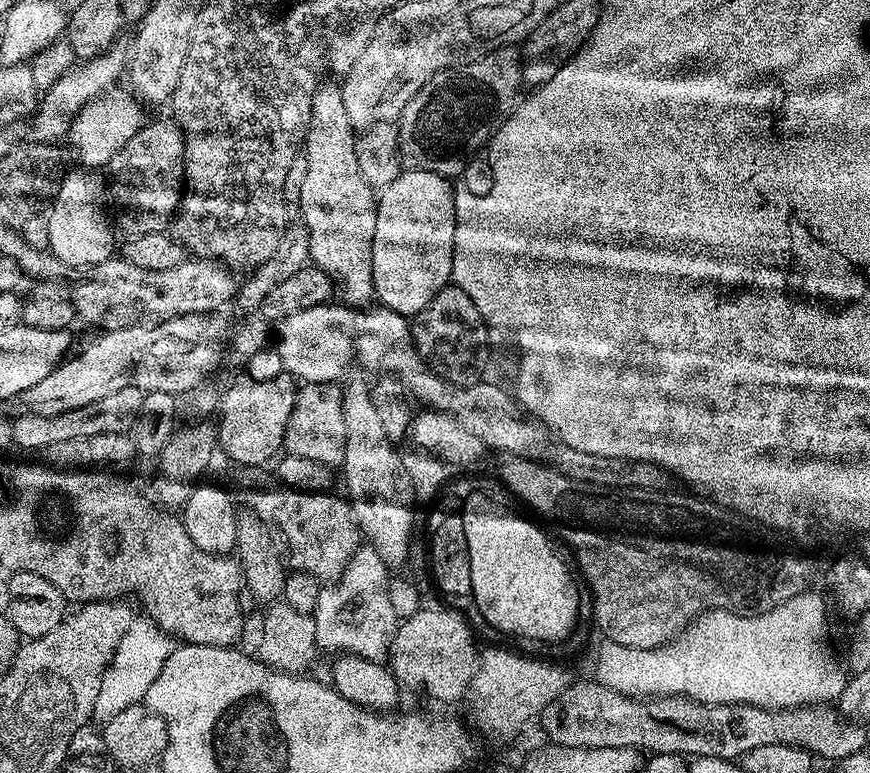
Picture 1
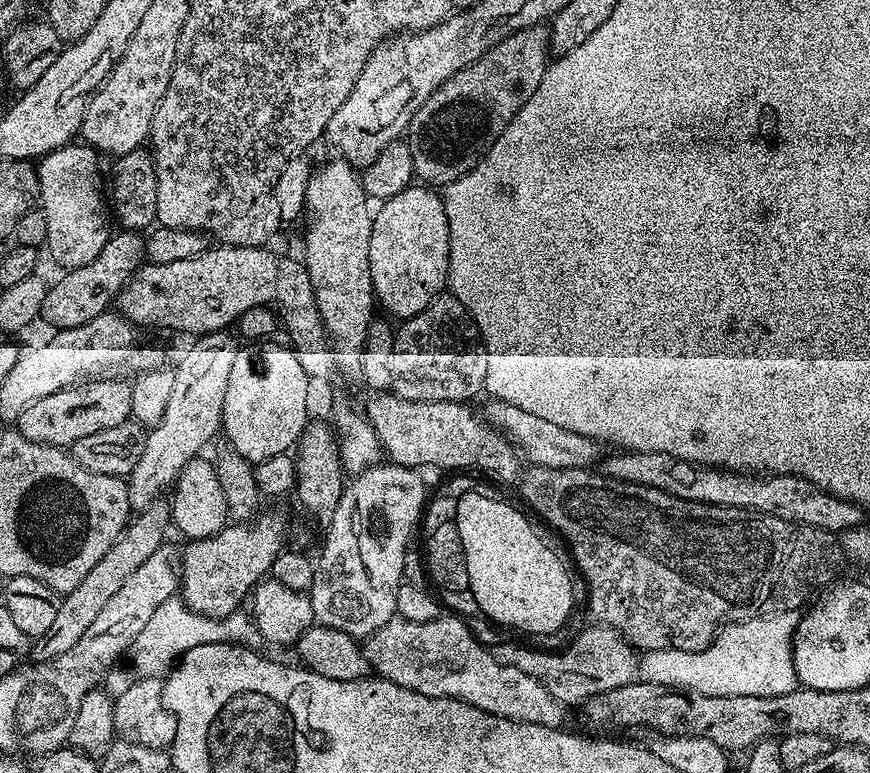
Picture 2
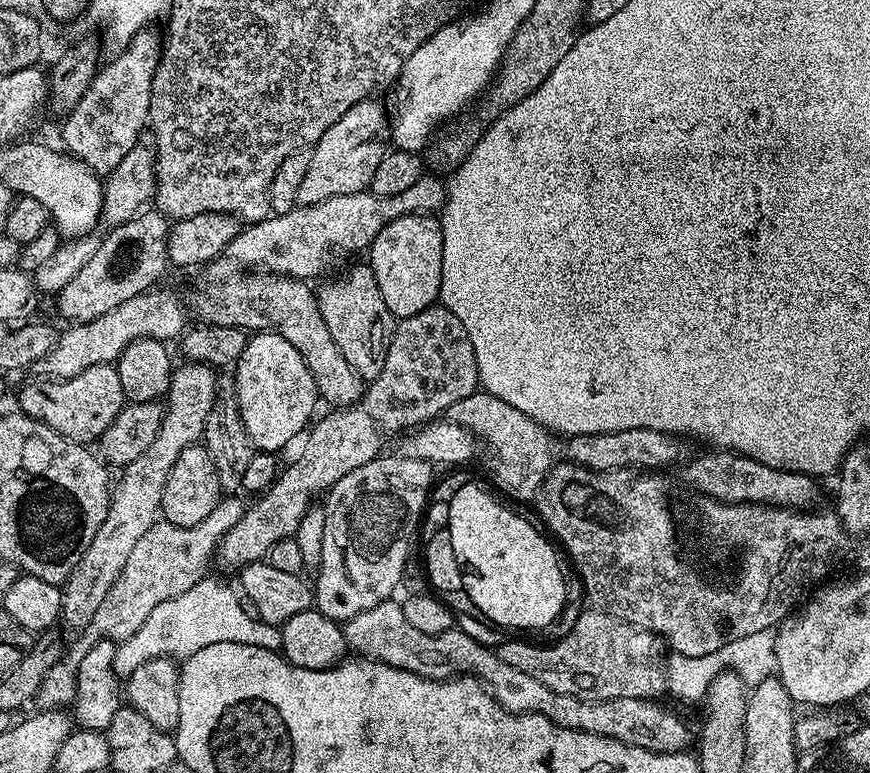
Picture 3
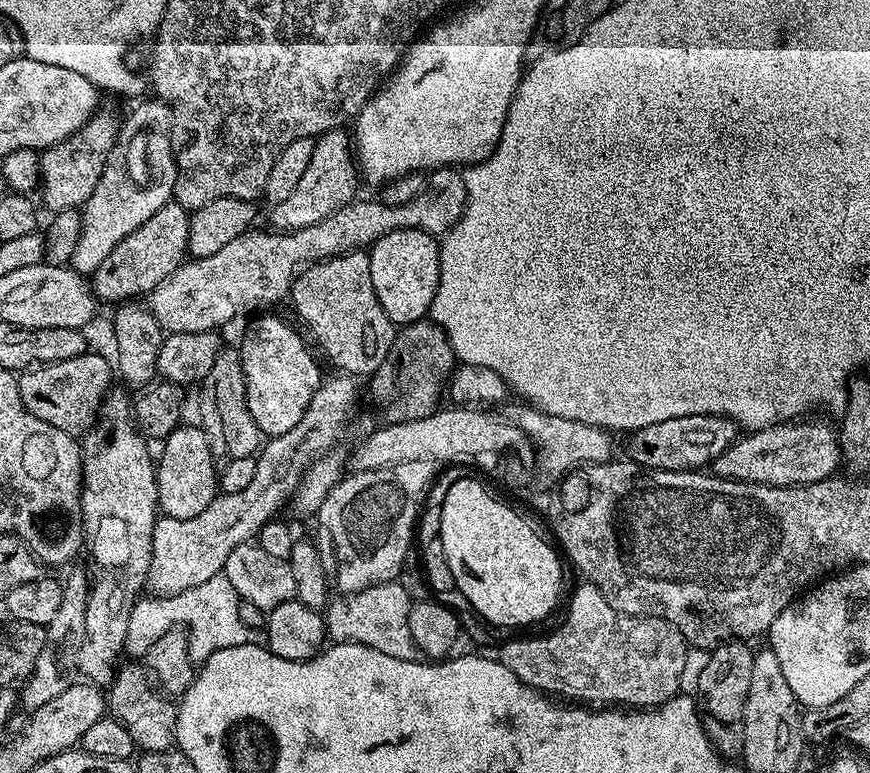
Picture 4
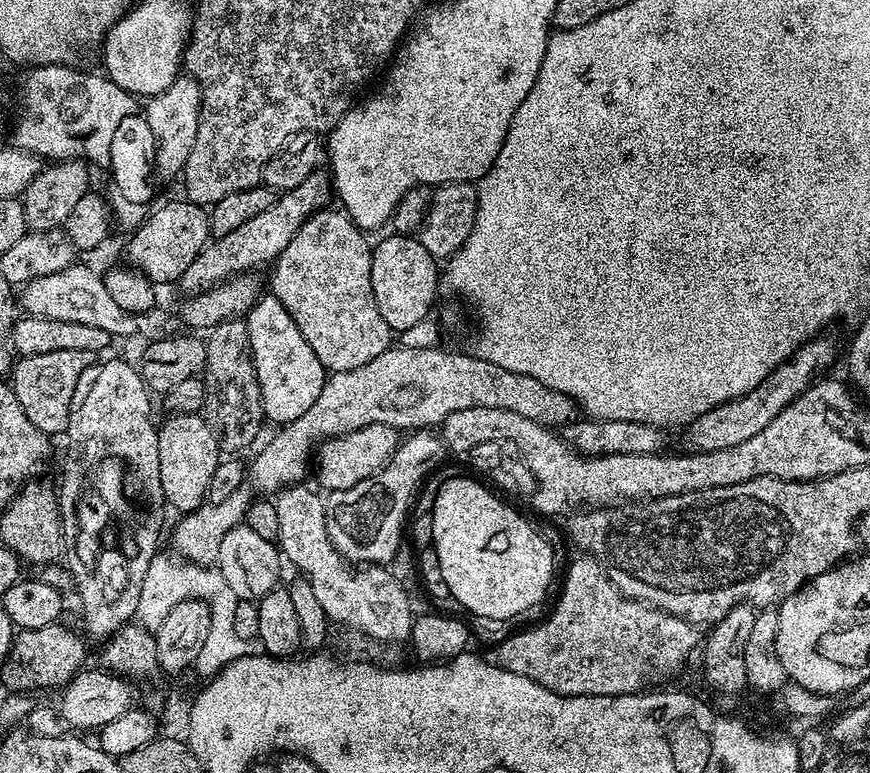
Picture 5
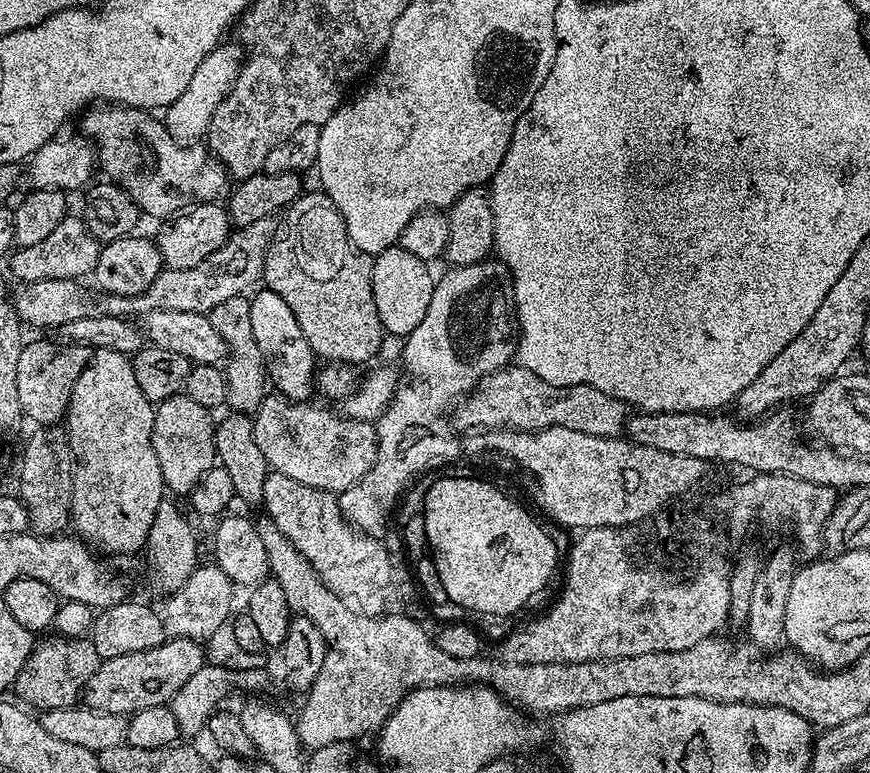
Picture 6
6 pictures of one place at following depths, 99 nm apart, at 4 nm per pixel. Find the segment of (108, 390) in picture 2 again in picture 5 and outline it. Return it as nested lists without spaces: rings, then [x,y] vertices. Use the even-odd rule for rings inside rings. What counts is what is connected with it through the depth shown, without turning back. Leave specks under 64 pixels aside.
[[[50,350],[50,354],[20,356],[10,369],[10,383],[26,418],[30,418],[30,422],[34,422],[34,426],[38,426],[38,430],[50,438],[56,438],[59,432],[60,435],[67,433],[68,419],[72,416],[74,401],[78,396],[76,387],[84,371],[86,376],[97,360],[97,353],[90,350]]]

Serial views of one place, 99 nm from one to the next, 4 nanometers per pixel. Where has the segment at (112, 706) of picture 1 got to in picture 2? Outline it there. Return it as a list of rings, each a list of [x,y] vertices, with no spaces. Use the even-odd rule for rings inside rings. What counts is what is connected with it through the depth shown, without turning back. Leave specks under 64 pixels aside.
[[[173,598],[162,602],[154,614],[150,614],[150,622],[146,622],[142,634],[134,638],[131,648],[126,653],[128,668],[113,666],[106,673],[106,691],[109,696],[115,698],[126,694],[130,686],[134,686],[136,680],[143,680],[146,676],[160,676],[167,673],[185,656],[194,646],[206,646],[207,644],[238,644],[245,648],[260,650],[265,647],[262,634],[256,628],[255,619],[251,615],[237,610],[229,616],[213,618],[203,616],[194,610],[190,610],[183,599]]]

